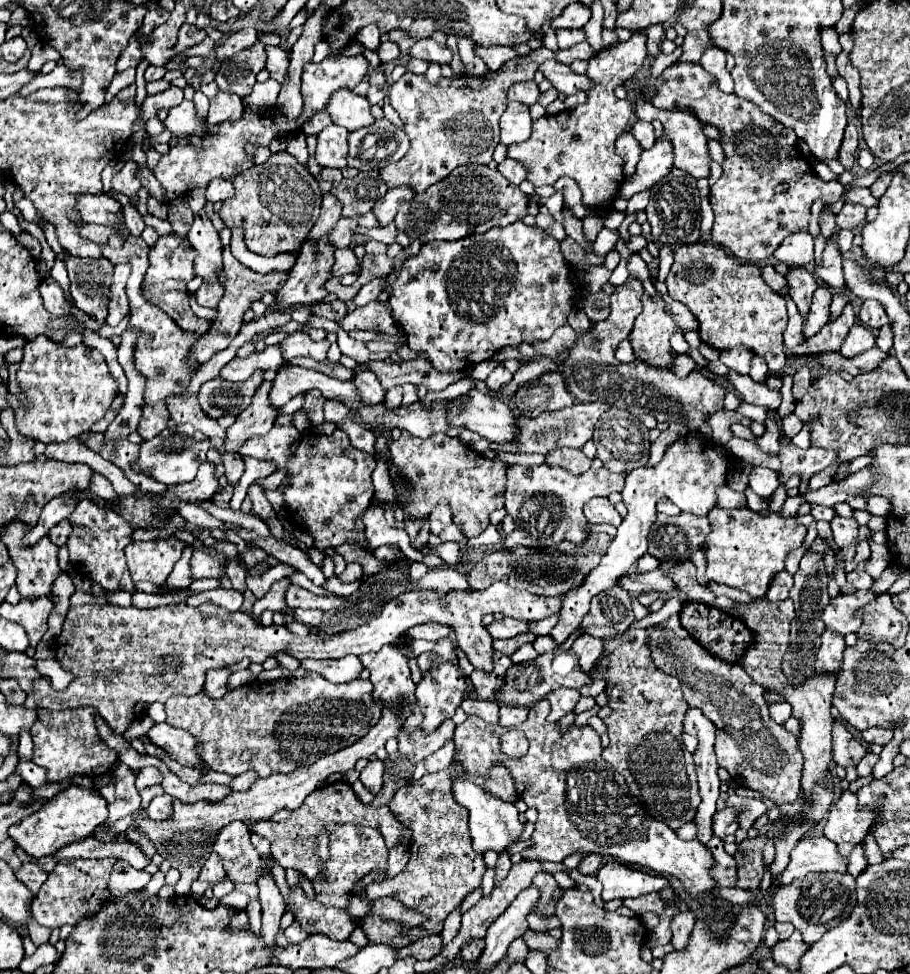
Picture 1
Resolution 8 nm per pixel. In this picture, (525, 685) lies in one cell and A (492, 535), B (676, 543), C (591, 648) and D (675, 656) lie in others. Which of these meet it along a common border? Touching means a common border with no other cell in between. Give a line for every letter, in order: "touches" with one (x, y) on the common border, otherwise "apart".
A: apart
B: apart
C: touches (578, 661)
D: apart

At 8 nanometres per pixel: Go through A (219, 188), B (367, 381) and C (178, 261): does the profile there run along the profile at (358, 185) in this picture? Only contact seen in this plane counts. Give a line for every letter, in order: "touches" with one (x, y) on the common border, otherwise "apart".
A: apart
B: apart
C: apart

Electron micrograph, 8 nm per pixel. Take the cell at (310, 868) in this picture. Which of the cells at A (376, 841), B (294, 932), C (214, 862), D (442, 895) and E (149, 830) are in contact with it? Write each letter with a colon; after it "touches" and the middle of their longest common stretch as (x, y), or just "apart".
A: touches (353, 824)
B: apart
C: apart
D: touches (406, 826)
E: touches (309, 795)

